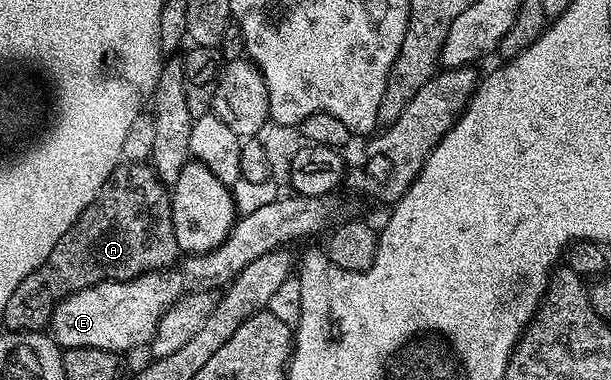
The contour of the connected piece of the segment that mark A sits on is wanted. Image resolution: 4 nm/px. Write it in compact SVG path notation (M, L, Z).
M132 163L127 168L115 174L106 192L99 198L100 214L89 225L81 224L75 232L61 240L56 252L50 258L52 270L45 275L44 282L20 305L21 330L47 330L52 319L53 305L62 298L69 297L71 293L88 289L100 281L132 281L135 277L141 277L143 273L168 271L175 266L172 264L176 260L177 262L181 260L178 239L174 235L172 199L169 190L151 164Z

